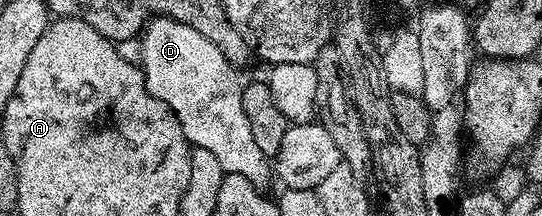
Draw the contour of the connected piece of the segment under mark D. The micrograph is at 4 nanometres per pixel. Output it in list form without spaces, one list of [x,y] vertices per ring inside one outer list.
[[[152,17],[141,34],[142,41],[141,68],[145,83],[152,95],[161,99],[161,103],[165,103],[173,111],[173,115],[177,115],[187,140],[194,148],[211,152],[217,163],[221,163],[224,173],[241,175],[244,179],[249,179],[253,187],[266,190],[271,177],[273,181],[273,161],[253,140],[253,130],[249,127],[249,118],[245,116],[245,106],[241,103],[244,82],[239,81],[238,75],[235,74],[238,73],[236,66],[225,59],[217,43],[205,39],[201,31],[193,31],[193,27],[177,23],[168,17]]]

